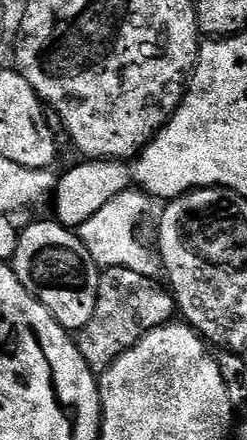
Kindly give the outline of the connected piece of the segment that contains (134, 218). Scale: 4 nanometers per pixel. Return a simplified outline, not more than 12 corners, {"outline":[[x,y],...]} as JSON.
{"outline":[[114,196],[78,228],[96,266],[142,274],[149,199]]}

